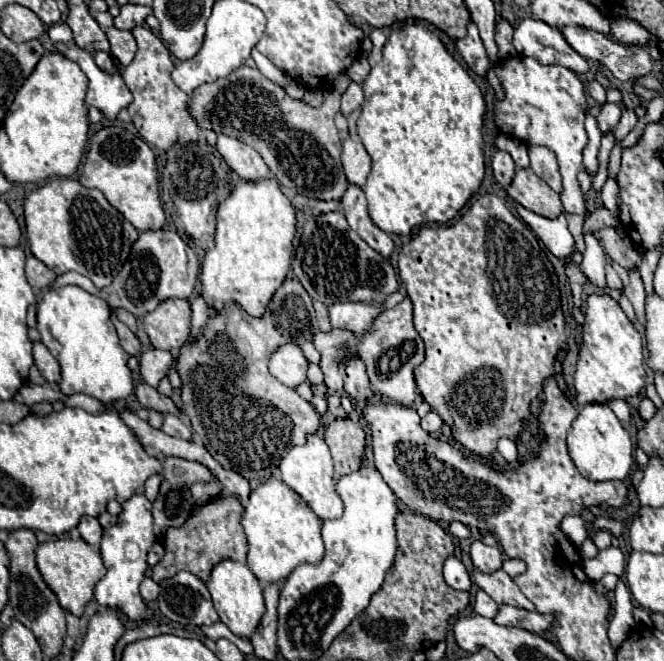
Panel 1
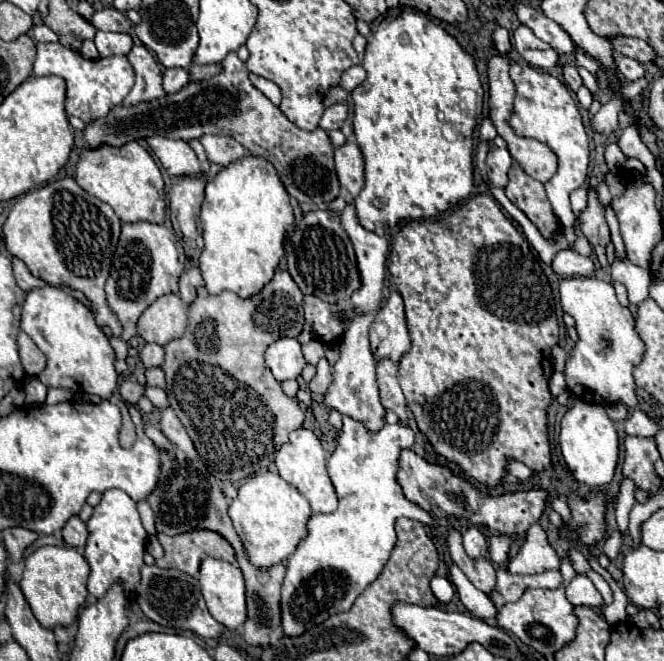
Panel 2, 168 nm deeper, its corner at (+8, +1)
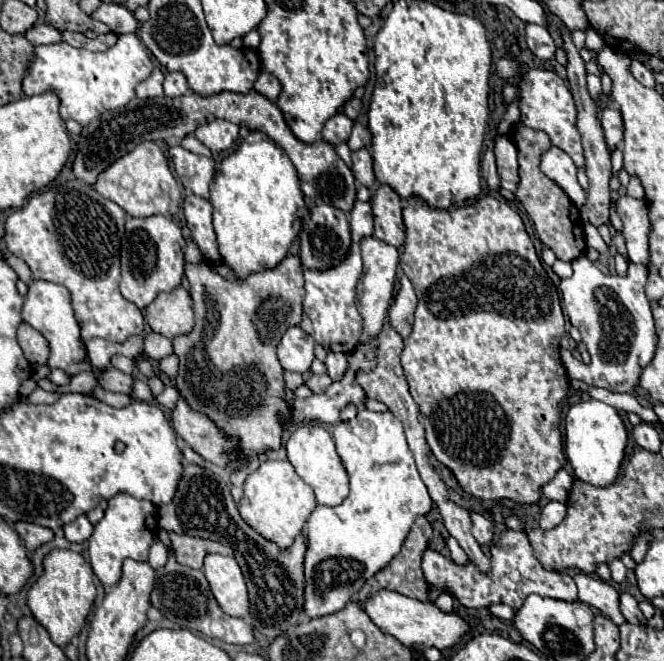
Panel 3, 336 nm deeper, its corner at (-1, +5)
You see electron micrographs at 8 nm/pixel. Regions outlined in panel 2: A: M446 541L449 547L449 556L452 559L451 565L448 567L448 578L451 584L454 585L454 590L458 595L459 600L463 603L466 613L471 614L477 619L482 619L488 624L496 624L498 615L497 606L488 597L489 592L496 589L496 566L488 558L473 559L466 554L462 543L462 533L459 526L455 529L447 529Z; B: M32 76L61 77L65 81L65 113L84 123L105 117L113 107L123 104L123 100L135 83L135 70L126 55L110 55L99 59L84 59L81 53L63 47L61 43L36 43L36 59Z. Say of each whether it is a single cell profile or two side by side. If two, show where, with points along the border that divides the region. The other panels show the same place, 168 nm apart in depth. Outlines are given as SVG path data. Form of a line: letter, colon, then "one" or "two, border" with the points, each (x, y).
A: two, border (452, 563), (454, 562), (480, 590), (487, 594)
B: one

